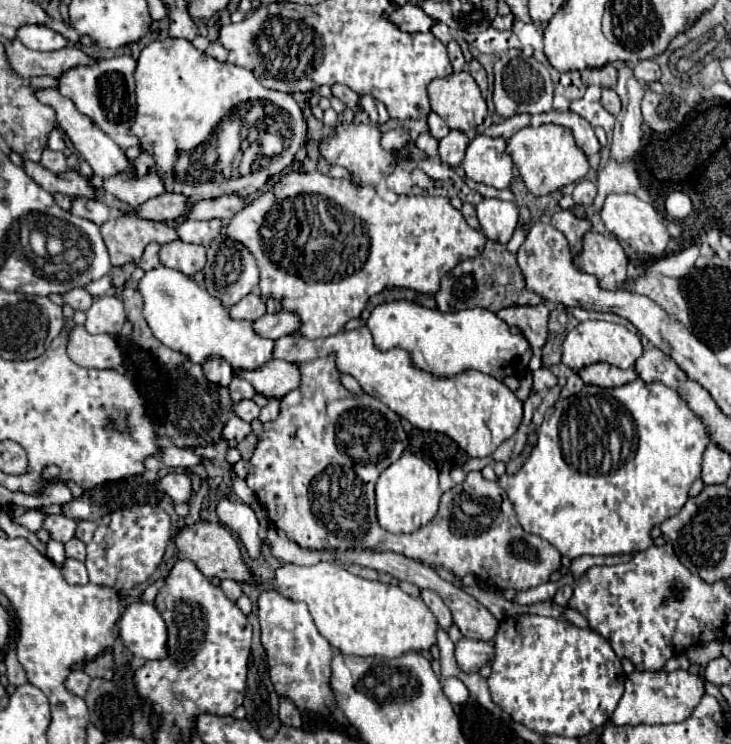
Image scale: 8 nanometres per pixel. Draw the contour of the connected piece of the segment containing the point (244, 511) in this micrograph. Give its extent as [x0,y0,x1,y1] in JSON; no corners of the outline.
[217,499,261,559]

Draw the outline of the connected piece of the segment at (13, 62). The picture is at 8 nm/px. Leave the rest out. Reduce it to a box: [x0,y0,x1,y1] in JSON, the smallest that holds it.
[5,39,93,79]

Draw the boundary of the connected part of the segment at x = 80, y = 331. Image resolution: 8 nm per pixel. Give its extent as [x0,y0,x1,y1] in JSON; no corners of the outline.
[69,325,123,369]

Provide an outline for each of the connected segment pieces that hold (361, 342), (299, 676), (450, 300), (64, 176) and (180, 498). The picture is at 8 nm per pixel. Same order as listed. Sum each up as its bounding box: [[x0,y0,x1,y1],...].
[[275,325,523,457],[257,591,333,715],[435,241,545,313],[23,161,101,201],[159,473,193,505]]

